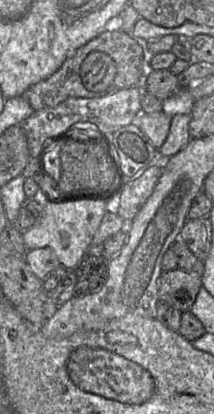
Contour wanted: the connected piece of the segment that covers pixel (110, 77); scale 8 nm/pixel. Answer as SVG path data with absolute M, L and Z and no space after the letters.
M105 31L71 54L53 75L30 86L21 96L37 111L55 107L70 97L103 98L141 86L147 72L146 42L122 31Z

